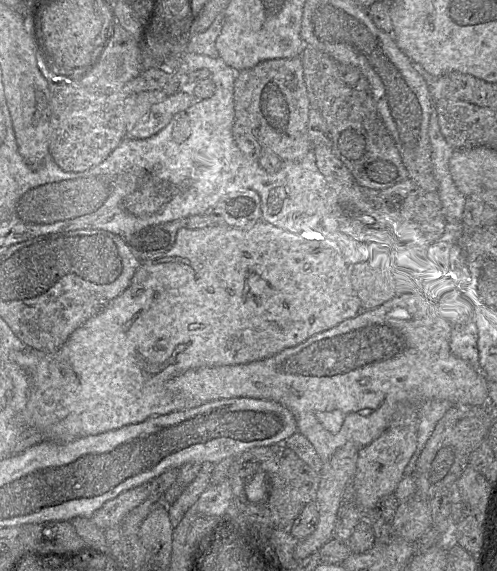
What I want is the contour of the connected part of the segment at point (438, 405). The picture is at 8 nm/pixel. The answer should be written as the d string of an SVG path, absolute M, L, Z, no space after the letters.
M428 400L419 405L418 441L415 453L404 469L404 475L412 475L419 456L433 433L437 423L453 406L445 400Z

